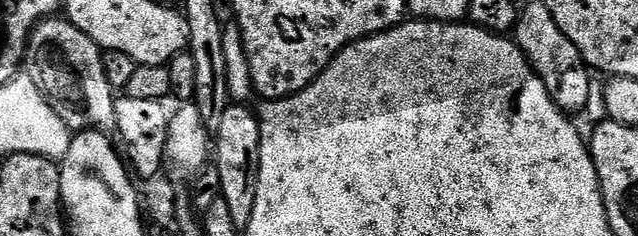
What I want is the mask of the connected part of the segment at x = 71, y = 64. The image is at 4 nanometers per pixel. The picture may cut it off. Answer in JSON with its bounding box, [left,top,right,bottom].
[22,17,117,132]

